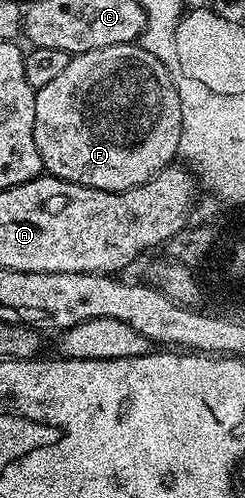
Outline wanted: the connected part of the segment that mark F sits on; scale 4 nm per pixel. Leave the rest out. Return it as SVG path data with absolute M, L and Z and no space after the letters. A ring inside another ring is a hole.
M138 43L99 47L91 51L78 52L69 59L66 68L53 81L47 82L47 86L36 89L36 94L35 146L41 155L44 171L50 176L58 176L61 180L95 190L122 192L151 180L156 172L162 172L164 168L170 167L178 159L181 147L183 110L179 106L179 94L175 90L175 82L171 82L171 74L167 74L167 66L163 66L163 62L159 62L159 58L155 58L155 54L151 54Z

